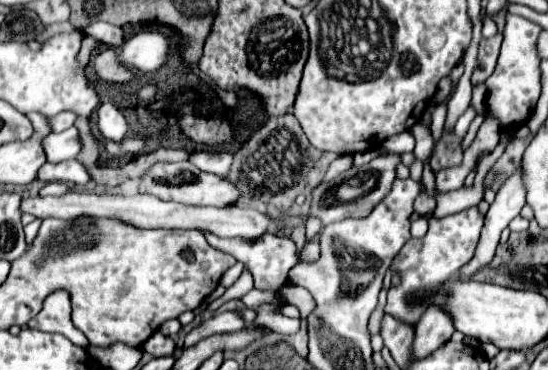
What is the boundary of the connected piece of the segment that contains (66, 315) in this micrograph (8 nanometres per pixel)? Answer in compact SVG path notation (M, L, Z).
M53 292L45 300L43 310L27 326L33 330L41 330L41 332L63 334L75 346L83 346L83 332L73 326L71 311L69 294L67 292Z

